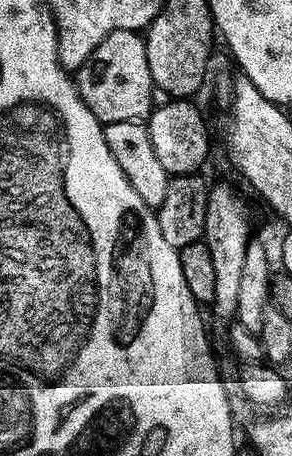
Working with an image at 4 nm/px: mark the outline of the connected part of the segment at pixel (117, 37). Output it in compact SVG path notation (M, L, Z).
M133 29L112 31L88 55L85 63L76 70L76 84L80 99L96 115L103 125L108 123L128 123L129 121L145 122L155 108L156 88L152 74L148 69L148 56L145 51L146 43L141 32Z

